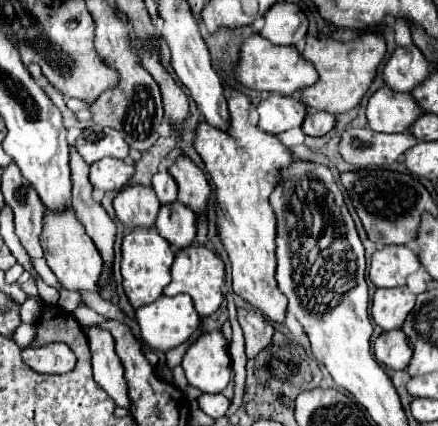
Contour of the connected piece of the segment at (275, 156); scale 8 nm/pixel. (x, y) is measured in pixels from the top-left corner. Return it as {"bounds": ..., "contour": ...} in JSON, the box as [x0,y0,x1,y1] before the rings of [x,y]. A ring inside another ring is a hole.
{"bounds":[194,82,292,322],"contour":[[[224,82],[228,100],[230,126],[226,130],[198,122],[194,132],[194,150],[204,160],[216,192],[216,226],[218,238],[232,264],[234,292],[258,308],[268,320],[282,322],[286,312],[286,296],[276,284],[276,216],[268,196],[282,180],[280,170],[292,164],[292,150],[286,148],[274,134],[260,130],[250,120],[252,100],[244,92]]]}

